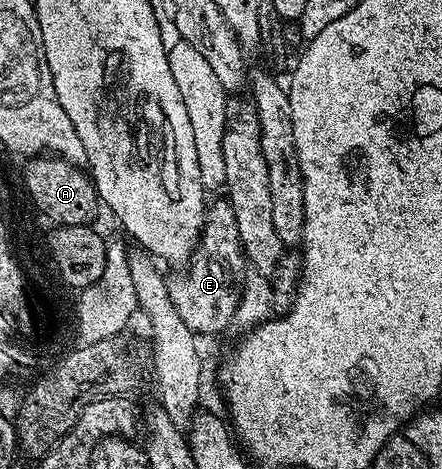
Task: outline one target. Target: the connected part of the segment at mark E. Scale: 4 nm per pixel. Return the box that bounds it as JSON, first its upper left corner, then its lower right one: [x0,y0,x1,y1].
[169,197,248,337]

